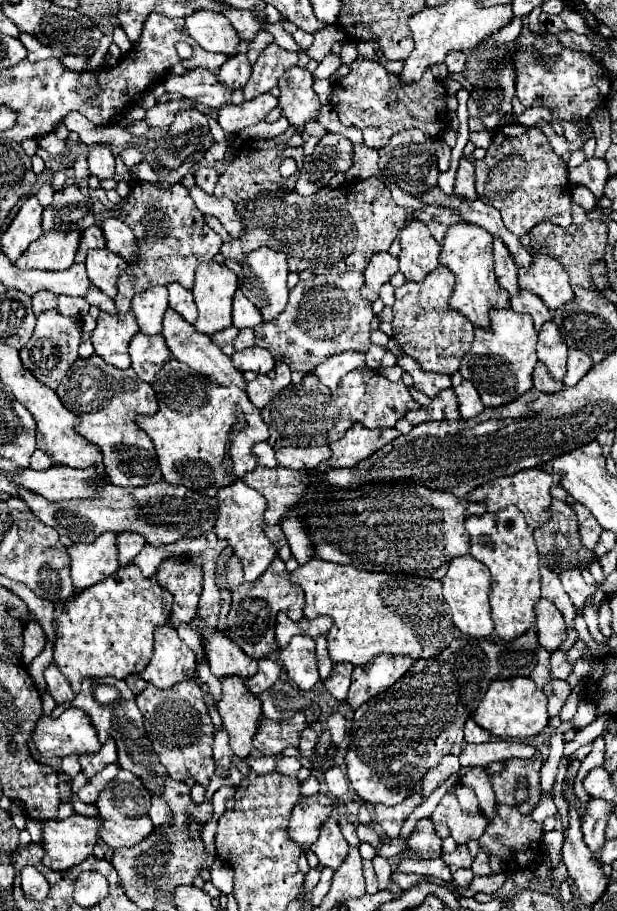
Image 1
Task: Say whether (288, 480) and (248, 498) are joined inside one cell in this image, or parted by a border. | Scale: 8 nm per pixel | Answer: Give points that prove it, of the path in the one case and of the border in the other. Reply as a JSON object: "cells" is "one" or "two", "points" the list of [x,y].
{"cells":"two","points":[[242,480],[246,485],[248,485],[248,487],[253,487],[254,489],[256,489],[257,492],[260,492],[265,497],[265,524]]}

